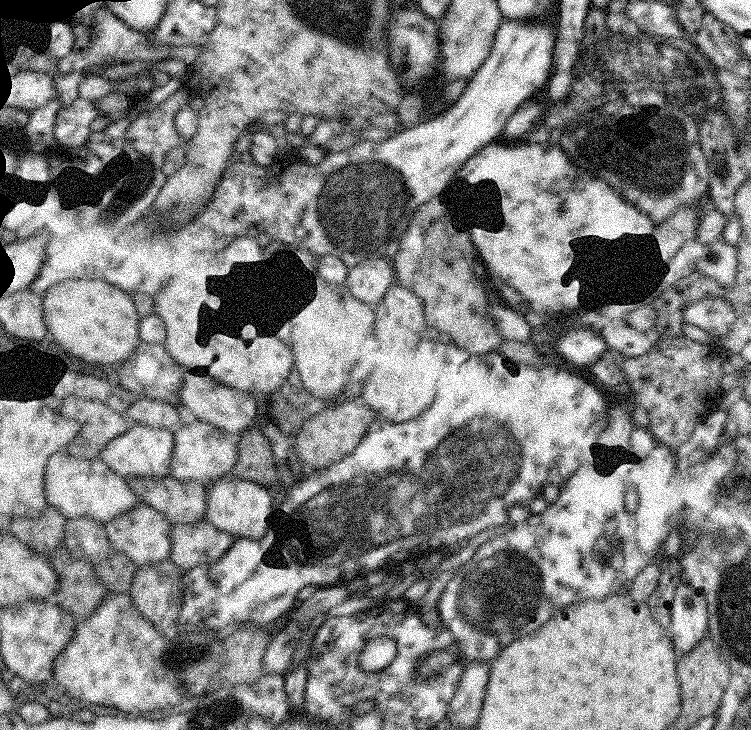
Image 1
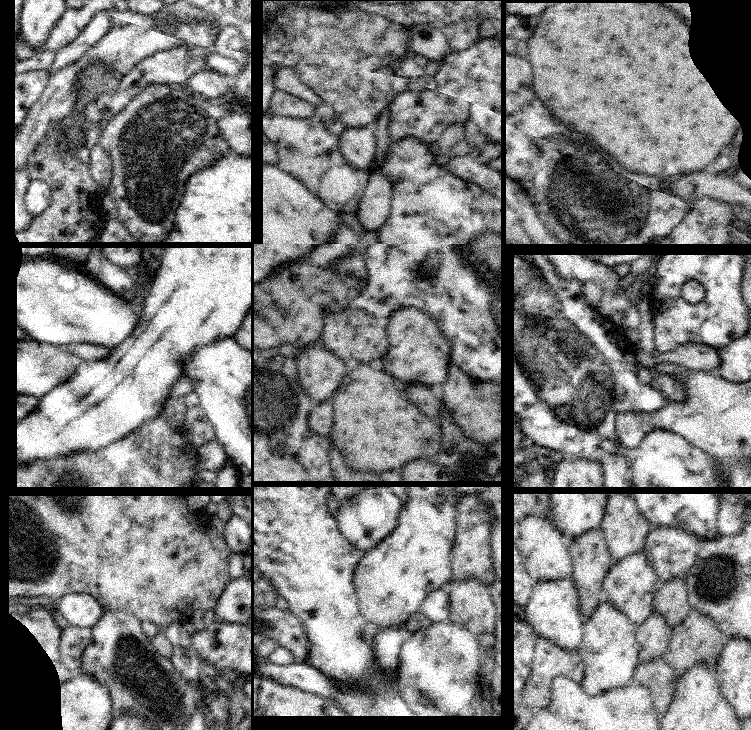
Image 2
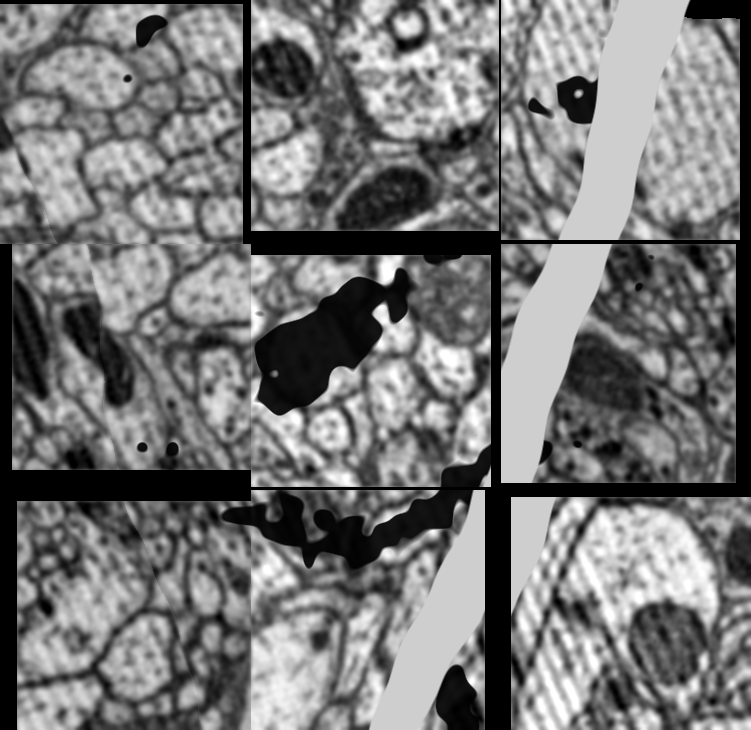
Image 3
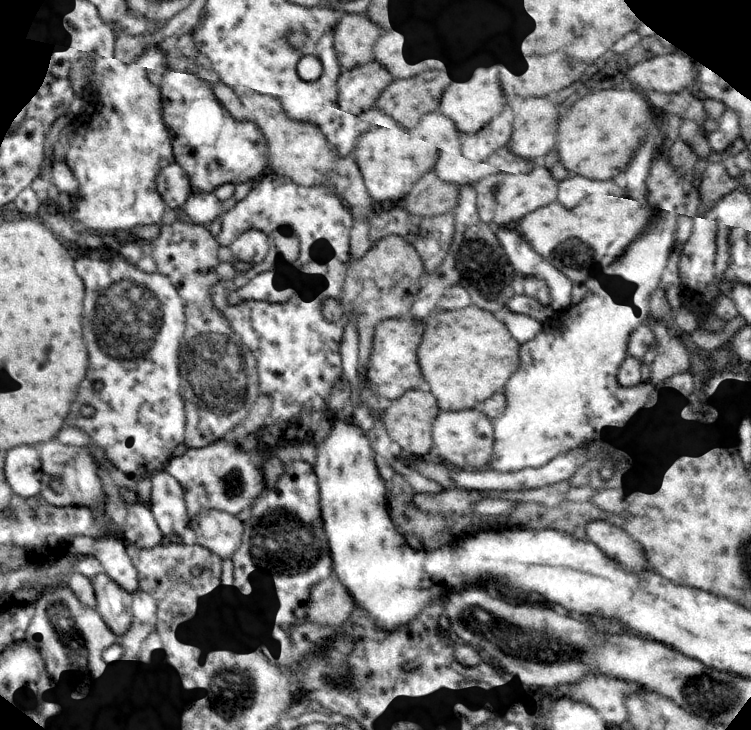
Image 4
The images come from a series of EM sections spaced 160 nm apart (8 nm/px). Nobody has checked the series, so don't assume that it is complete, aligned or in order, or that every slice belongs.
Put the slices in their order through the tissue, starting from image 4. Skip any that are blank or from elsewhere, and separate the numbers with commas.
4, 2, 1, 3

